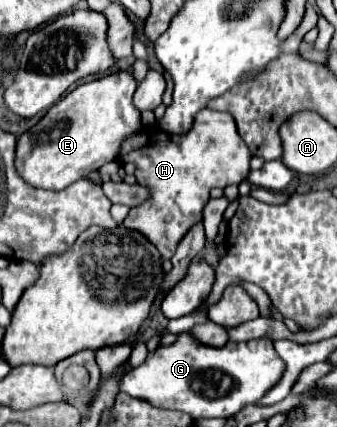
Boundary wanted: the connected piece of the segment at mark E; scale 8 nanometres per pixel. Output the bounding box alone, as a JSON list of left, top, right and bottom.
[16,72,140,190]

